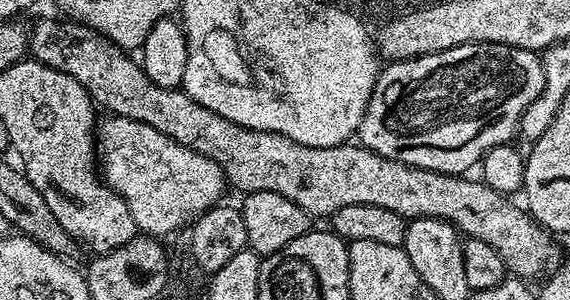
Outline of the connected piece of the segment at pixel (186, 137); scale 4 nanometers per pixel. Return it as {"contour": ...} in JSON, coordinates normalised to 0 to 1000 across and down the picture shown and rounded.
{"contour":[[[100,67],[68,70],[51,107],[51,173],[56,197],[132,260],[132,273],[139,273],[156,303],[156,323],[163,330],[165,350],[177,357],[179,347],[188,367],[186,377],[251,407],[279,433],[279,447],[293,447],[293,460],[370,527],[391,567],[396,603],[407,623],[411,613],[423,647],[439,640],[496,647],[496,660],[518,673],[518,687],[525,687],[549,727],[582,723],[584,707],[602,700],[602,687],[679,687],[679,700],[693,700],[693,713],[711,723],[712,737],[735,733],[740,720],[782,733],[821,797],[854,807],[854,820],[861,820],[861,833],[868,833],[868,847],[882,860],[888,897],[907,927],[946,917],[970,853],[972,790],[951,760],[919,690],[905,693],[893,670],[898,663],[861,633],[861,620],[854,620],[842,597],[821,600],[825,590],[816,580],[723,560],[672,527],[619,473],[607,473],[588,493],[547,493],[532,487],[496,447],[456,440],[446,427],[419,420],[377,380],[377,367],[363,367],[363,353],[337,333],[318,293],[272,287],[272,273],[258,260],[246,210],[235,190],[233,200],[226,190],[232,183],[221,180],[163,97],[147,87],[121,90],[128,93],[112,93]]]}

